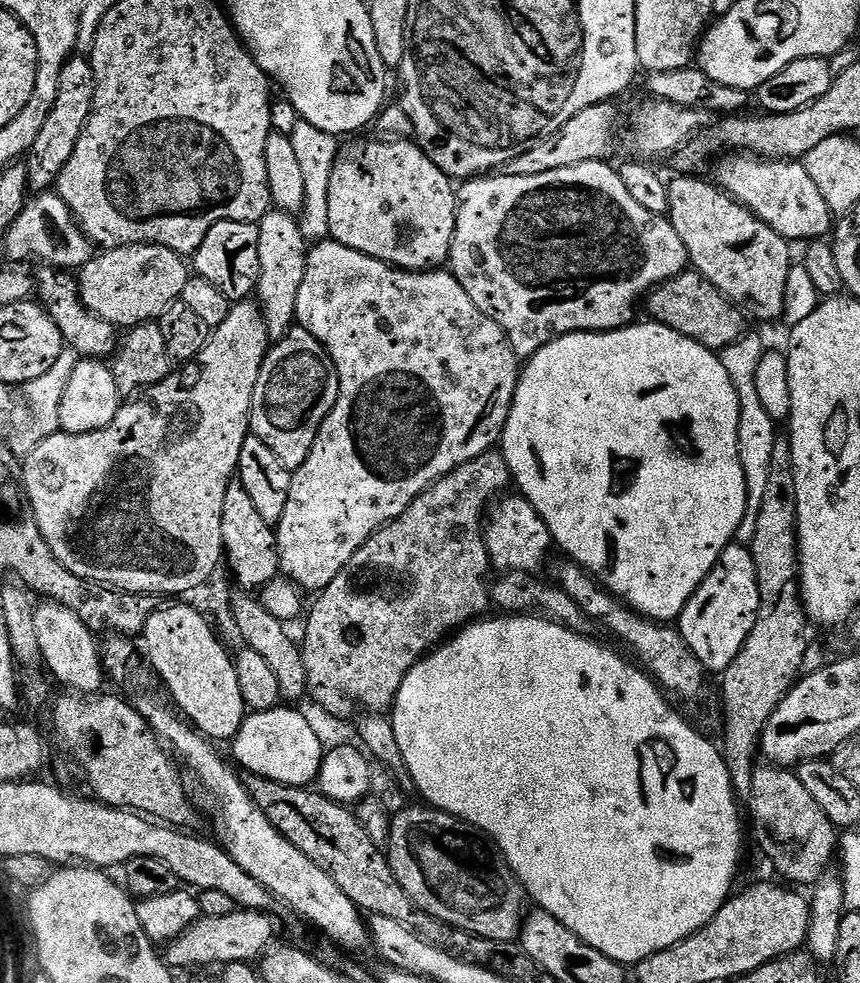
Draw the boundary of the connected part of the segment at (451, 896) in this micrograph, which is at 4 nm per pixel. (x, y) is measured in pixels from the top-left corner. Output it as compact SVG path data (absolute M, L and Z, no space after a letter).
M407 806L392 818L386 855L388 865L394 870L394 878L398 878L402 890L410 894L418 908L452 928L461 928L487 940L515 941L526 915L526 893L524 885L512 873L512 868L501 856L499 848L473 824L467 824L465 820L451 816L448 812L441 812L439 808L423 807Z

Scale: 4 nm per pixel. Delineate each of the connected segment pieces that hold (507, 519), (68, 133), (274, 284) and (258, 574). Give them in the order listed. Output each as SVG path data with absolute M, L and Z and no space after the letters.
M508 494L497 499L487 513L483 530L489 561L495 567L497 564L498 567L504 568L500 570L536 574L547 562L548 555L554 552L552 535L546 522L540 517L538 510L530 506L527 498L519 494Z
M73 54L66 66L62 66L62 78L58 78L58 98L54 102L54 110L50 110L50 118L42 122L42 131L38 138L34 138L34 146L26 156L28 187L33 193L49 191L62 174L66 162L70 162L70 154L74 154L74 146L78 146L78 138L82 138L82 130L92 113L95 89L96 79L91 59L84 54Z
M270 210L261 218L258 230L258 262L260 280L256 283L255 295L264 309L264 321L269 341L275 342L288 333L296 324L298 286L306 278L310 243L303 237L300 221L293 213Z
M234 482L226 490L226 502L222 505L222 542L226 568L228 564L241 589L259 590L266 586L266 582L281 575L276 529L258 514L250 494L246 494L246 486L239 482Z

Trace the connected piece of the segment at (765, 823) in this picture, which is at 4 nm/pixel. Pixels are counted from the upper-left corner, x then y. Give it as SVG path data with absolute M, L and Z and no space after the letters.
M779 766L757 767L752 773L752 824L764 856L785 876L785 881L815 885L824 879L832 859L838 856L837 825L822 814L822 806L802 786L795 771Z

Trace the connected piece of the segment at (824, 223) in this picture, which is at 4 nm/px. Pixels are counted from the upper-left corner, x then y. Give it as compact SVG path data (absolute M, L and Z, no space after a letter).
M736 154L733 157L733 160L726 161L720 168L719 187L739 204L745 204L755 216L762 218L762 222L766 222L766 226L773 228L783 240L811 242L827 237L833 231L834 213L830 210L826 198L822 198L818 186L814 186L814 178L810 178L803 163L783 158L761 160L751 154Z

